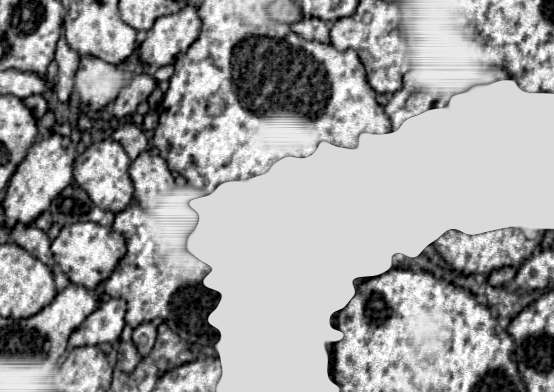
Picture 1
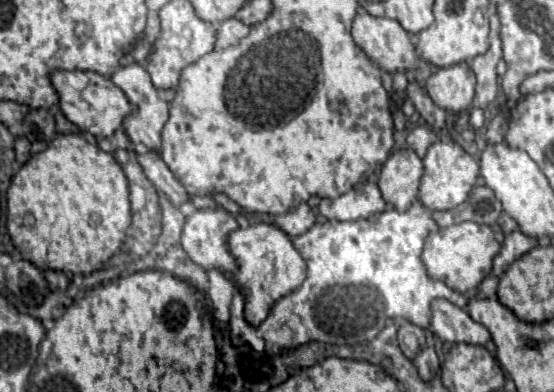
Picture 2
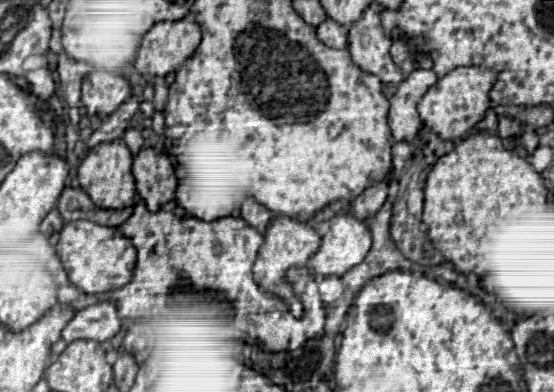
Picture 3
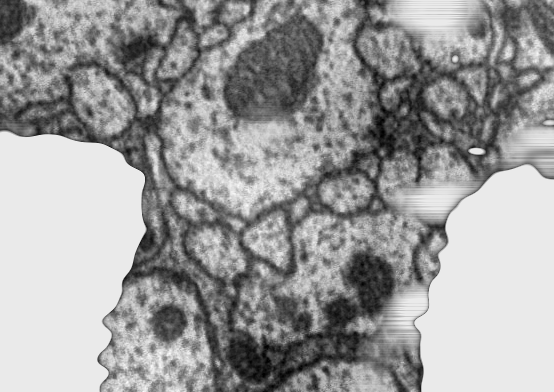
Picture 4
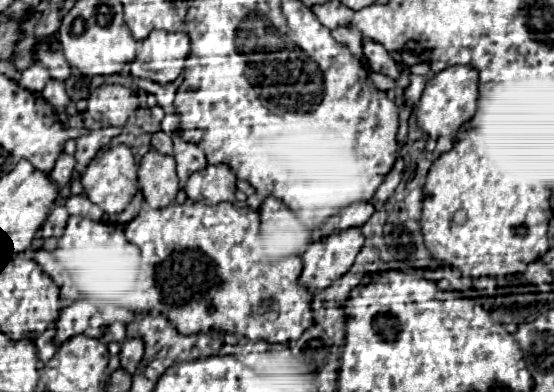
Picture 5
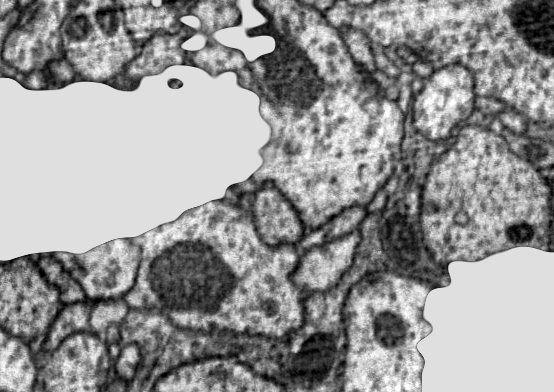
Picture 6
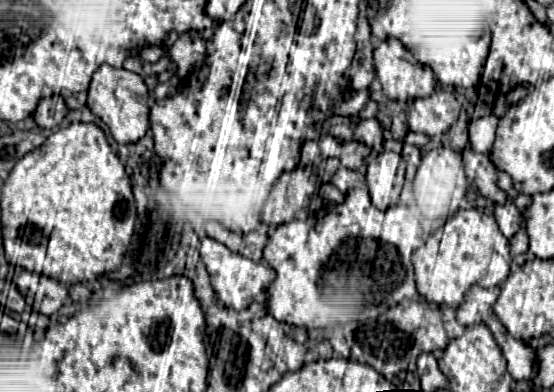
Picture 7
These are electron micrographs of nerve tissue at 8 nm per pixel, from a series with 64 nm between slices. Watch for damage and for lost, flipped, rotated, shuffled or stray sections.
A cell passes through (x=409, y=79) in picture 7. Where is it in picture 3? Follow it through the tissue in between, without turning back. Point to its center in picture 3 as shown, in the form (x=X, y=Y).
(x=165, y=48)

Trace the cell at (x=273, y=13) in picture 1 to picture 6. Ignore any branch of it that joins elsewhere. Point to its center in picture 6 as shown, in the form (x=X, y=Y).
(x=523, y=37)

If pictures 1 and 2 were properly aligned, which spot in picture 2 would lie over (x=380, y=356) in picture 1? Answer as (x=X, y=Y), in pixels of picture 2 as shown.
(x=173, y=356)

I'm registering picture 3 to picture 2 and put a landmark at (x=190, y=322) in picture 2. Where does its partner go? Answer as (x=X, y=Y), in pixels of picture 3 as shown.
(x=363, y=322)

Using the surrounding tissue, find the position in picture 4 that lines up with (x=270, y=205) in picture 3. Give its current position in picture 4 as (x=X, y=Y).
(x=283, y=205)

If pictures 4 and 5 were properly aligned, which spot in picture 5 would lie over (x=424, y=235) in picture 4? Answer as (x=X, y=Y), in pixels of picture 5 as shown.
(x=129, y=235)

